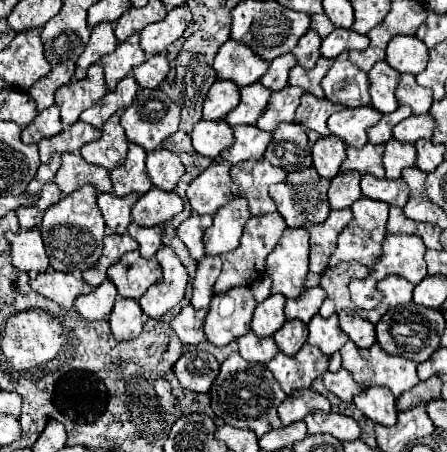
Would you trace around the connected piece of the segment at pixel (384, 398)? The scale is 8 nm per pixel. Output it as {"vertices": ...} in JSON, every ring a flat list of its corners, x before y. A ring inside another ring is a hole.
{"vertices":[[372,386,362,390,354,398,354,406,364,412,372,422,382,424,382,426,394,426,396,422,396,398,390,390]]}

